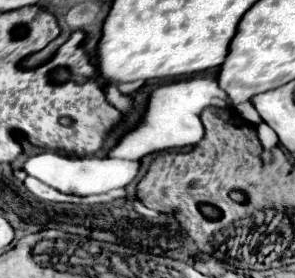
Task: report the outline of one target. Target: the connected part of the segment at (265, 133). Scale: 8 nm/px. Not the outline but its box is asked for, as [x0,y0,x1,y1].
[256,122,278,150]

